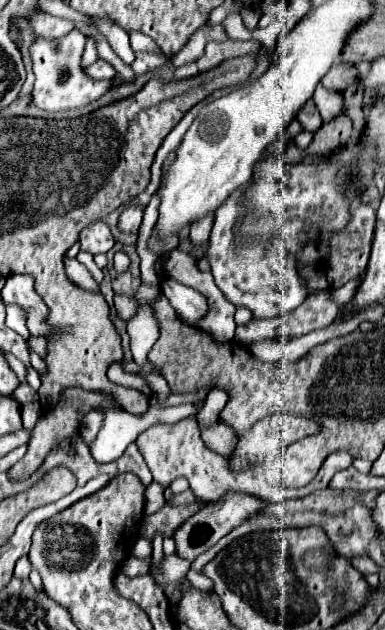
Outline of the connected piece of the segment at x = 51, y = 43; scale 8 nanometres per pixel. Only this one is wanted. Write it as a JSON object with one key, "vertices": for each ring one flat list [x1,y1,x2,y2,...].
{"vertices":[[72,30,70,34,62,38,42,38,36,36,34,44,30,46,30,56,32,56,32,68,36,74,34,82,34,104,44,110,68,110,68,108,78,108,84,106,96,98,100,98,108,88,108,80,94,80,88,78,86,70,82,68,82,52,84,52,86,36,78,30]]}

